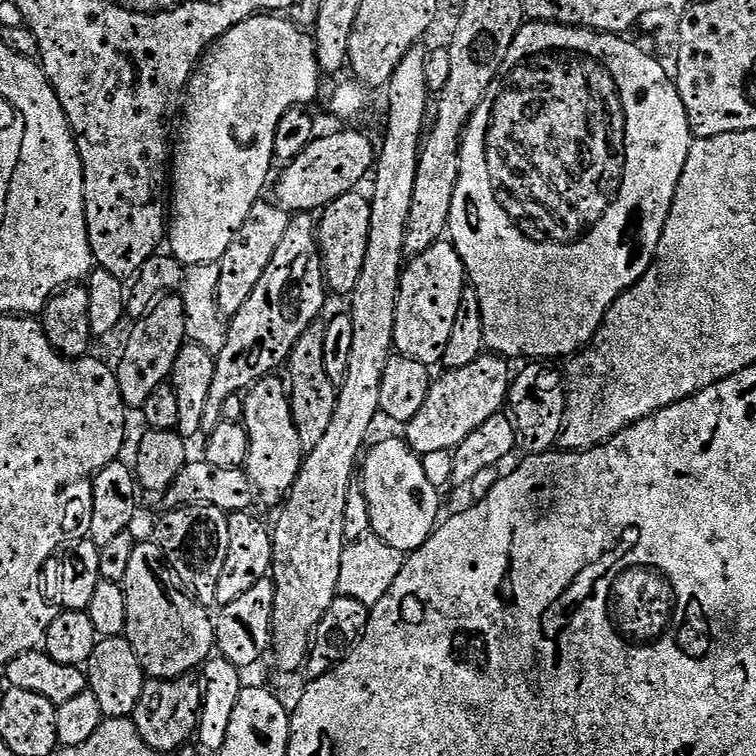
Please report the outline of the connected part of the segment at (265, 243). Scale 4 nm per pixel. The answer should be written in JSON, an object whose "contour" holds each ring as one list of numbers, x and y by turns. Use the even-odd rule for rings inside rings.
{"contour":[[259,202,250,210,242,230,238,230,234,242,230,242,226,254,218,261,220,273,216,305,225,317,236,316,238,310,242,310,246,298,254,294,254,286,258,286,262,274,266,274,266,266,270,266,270,258,274,258,274,250,278,250,278,245,286,235,289,219,288,211,275,202]]}

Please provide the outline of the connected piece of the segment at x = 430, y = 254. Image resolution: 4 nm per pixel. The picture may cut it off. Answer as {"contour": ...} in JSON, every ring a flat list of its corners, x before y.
{"contour":[[450,242,435,244,430,246,430,250,411,257,400,277,400,293,396,299,396,321,392,339,395,351,429,366,439,365,446,354,446,342,450,342,450,334,454,331,454,320,458,318,458,306,462,302,465,287,464,263,458,250]]}

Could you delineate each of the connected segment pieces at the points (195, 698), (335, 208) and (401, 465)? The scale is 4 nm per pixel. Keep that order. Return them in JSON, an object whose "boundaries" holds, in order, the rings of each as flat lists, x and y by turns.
{"boundaries":[[[185,674,175,676,172,680,149,679,142,690,142,698,138,698,138,706,132,711,131,719,136,724,138,734,151,748,158,750,161,754,175,753,178,749,193,739,200,723,200,702,202,699,202,688,199,683,191,680,191,675]],[[353,190,342,194,342,198,323,209,318,220,318,243,320,255,324,257,324,279,331,291,333,288,344,298,351,297,352,291,358,286,358,278,362,278,362,266,366,262,372,201,362,193,363,191]],[[403,439,380,440,370,448,362,460,362,483,370,506,371,535,386,542,386,546,394,546,394,550,399,552,416,552,438,527,441,519,440,492,432,485,424,469,425,461]]]}

